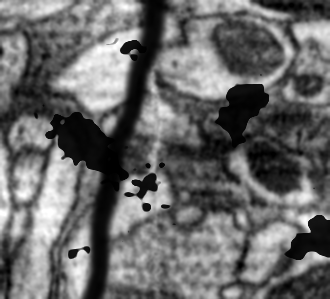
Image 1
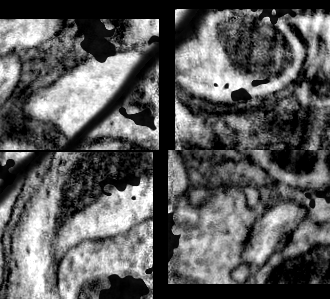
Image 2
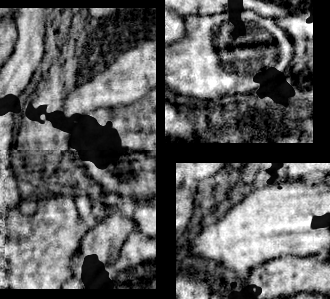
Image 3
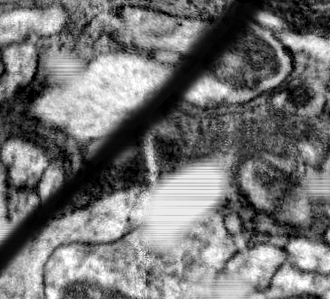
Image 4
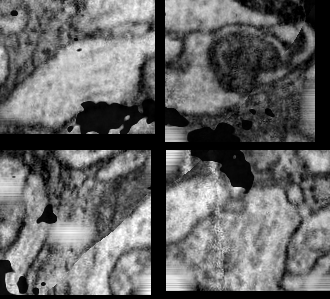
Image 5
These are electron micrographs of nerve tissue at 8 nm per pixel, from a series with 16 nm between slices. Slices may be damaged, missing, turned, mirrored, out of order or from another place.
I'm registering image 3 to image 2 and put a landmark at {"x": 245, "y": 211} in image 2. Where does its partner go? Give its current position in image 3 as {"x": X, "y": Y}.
{"x": 77, "y": 224}

